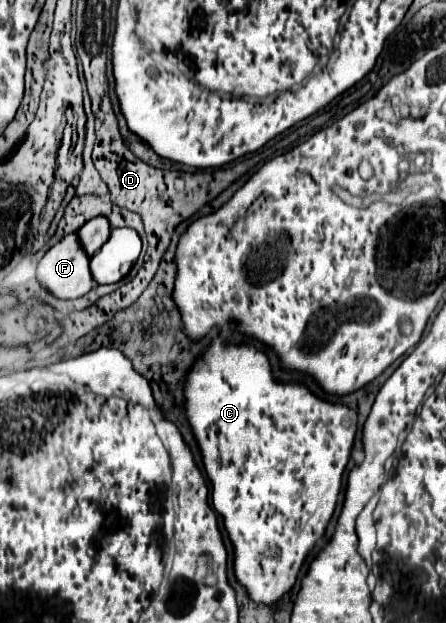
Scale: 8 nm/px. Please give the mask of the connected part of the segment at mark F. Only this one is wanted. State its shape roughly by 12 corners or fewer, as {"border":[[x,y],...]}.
{"border":[[76,234],[38,262],[36,280],[52,296],[74,300],[94,288]]}

